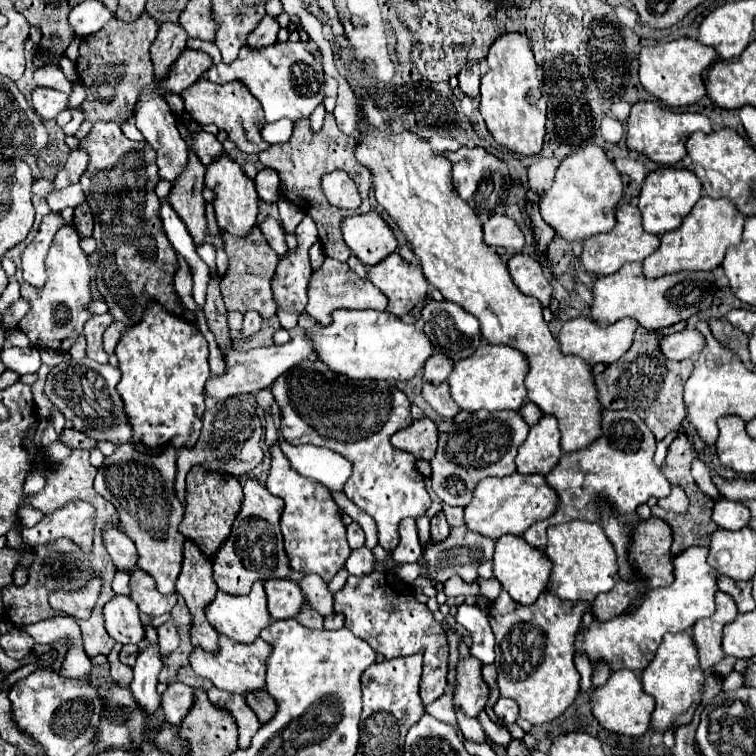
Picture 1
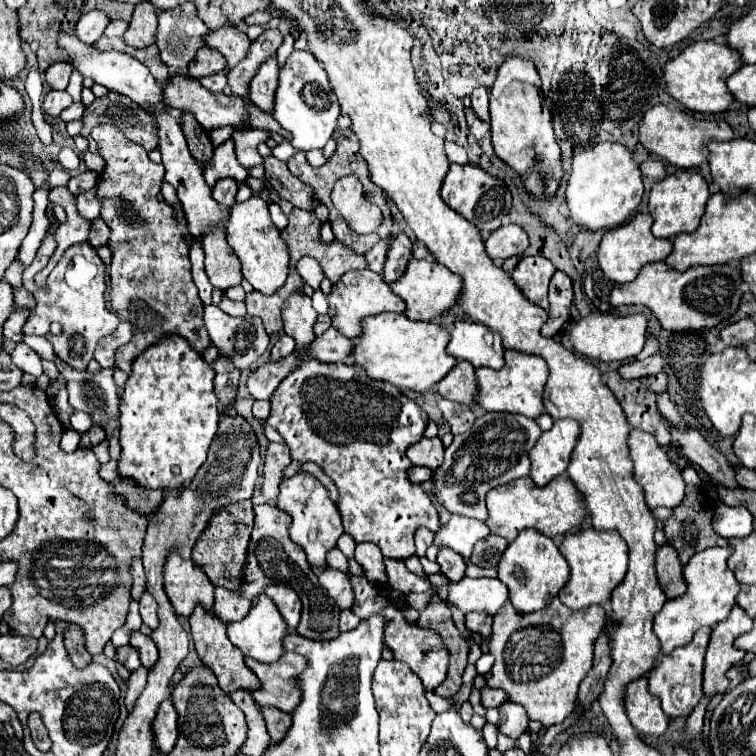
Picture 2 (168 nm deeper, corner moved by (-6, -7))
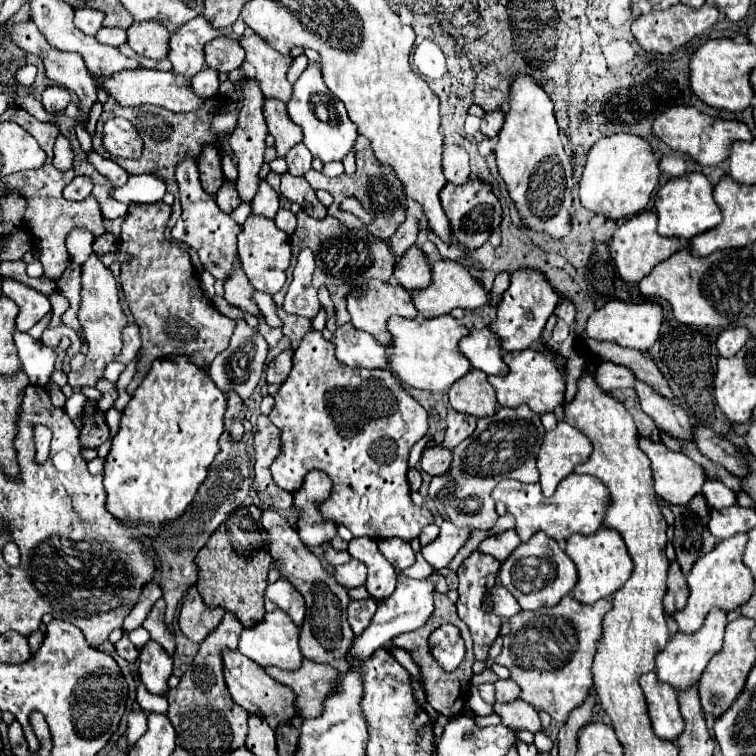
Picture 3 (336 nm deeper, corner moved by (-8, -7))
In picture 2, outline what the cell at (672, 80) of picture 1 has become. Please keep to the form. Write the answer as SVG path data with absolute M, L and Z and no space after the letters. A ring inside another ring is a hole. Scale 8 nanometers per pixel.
M714 41L692 43L678 57L674 57L664 65L666 93L690 111L702 111L702 113L726 111L728 105L734 101L732 95L728 93L726 79L728 75L738 71L740 65L742 65L742 59L728 45L718 45Z

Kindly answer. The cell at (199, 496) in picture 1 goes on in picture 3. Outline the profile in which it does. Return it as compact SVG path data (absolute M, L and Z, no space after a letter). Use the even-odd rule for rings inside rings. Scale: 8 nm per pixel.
M240 507L230 513L230 519L222 523L220 533L226 535L228 543L222 545L206 545L196 559L198 565L198 583L204 603L208 607L222 607L224 611L238 617L244 627L254 627L264 619L264 591L268 587L268 571L272 557L268 553L268 533L262 525L262 509L260 507Z

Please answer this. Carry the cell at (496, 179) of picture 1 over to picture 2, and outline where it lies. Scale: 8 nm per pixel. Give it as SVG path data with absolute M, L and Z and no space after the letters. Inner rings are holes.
M452 163L446 175L446 185L442 187L440 195L448 203L448 207L452 207L464 219L474 223L482 233L496 231L500 227L498 219L508 215L512 207L512 193L506 187L506 183L498 177L488 175L480 165L472 165L472 163L466 163L466 165Z

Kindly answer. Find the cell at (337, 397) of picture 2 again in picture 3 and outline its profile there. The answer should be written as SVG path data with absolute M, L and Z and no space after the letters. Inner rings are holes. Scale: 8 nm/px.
M310 331L298 351L294 353L292 371L280 385L276 405L270 413L270 421L280 429L280 455L270 465L274 483L286 491L298 491L304 485L304 477L312 471L324 471L332 479L332 491L328 499L320 503L320 515L352 531L354 537L366 535L370 539L400 537L412 541L422 527L434 523L432 513L426 507L416 507L410 499L408 487L408 453L410 447L420 441L428 431L428 413L412 399L406 389L394 379L388 369L354 369L340 363L334 355L334 345L318 331Z

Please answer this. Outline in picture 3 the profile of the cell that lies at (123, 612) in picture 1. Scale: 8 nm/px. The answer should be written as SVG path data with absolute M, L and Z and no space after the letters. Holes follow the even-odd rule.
M148 641L138 659L138 669L144 687L154 695L166 695L168 677L172 675L172 657L158 647L158 643Z

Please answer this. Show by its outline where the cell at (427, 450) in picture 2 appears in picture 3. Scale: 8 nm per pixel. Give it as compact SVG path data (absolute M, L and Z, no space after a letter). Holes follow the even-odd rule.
M426 447L422 453L422 469L430 477L444 475L452 463L452 453L444 447Z

